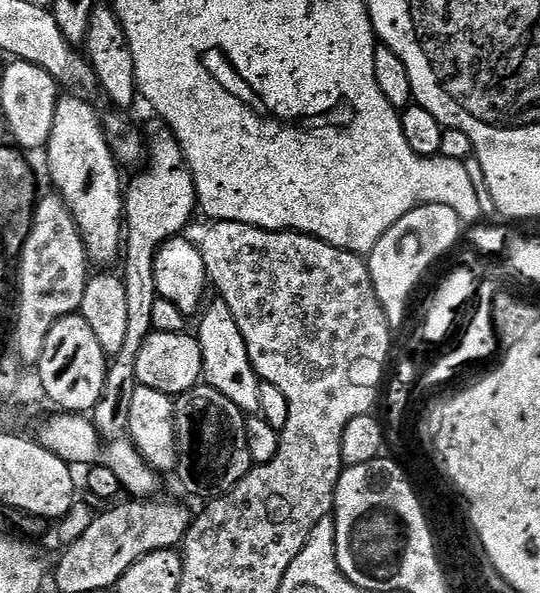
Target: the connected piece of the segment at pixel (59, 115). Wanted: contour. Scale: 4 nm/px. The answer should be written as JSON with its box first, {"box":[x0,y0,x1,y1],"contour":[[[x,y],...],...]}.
{"box":[47,95,123,262],"contour":[[[61,95],[55,107],[55,123],[51,127],[47,154],[49,153],[49,177],[53,180],[52,188],[61,194],[69,204],[75,223],[85,240],[85,249],[89,252],[90,262],[113,261],[123,253],[123,180],[117,174],[119,164],[109,147],[102,118],[92,109],[89,101],[81,98]]]}

